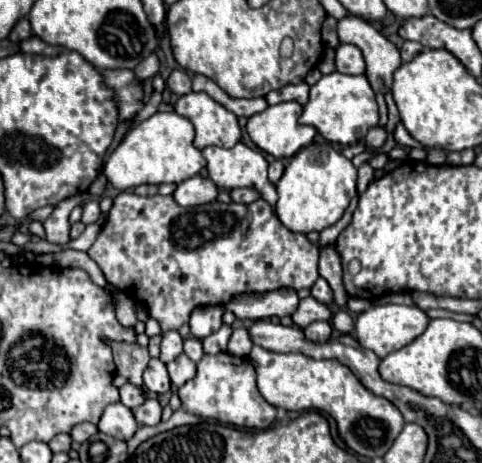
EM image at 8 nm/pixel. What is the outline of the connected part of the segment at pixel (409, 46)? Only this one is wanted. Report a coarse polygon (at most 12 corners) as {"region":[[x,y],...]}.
{"region":[[403,42],[401,60],[411,62],[423,46],[419,42]]}

